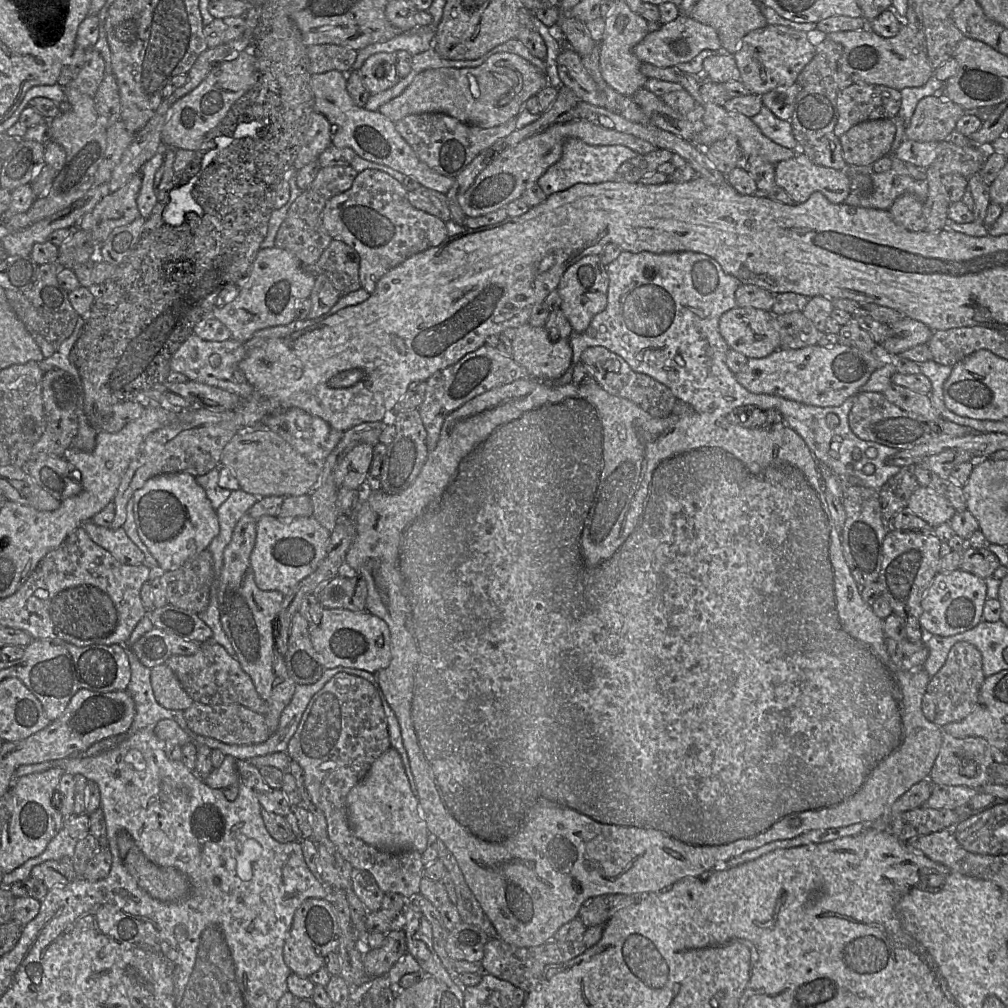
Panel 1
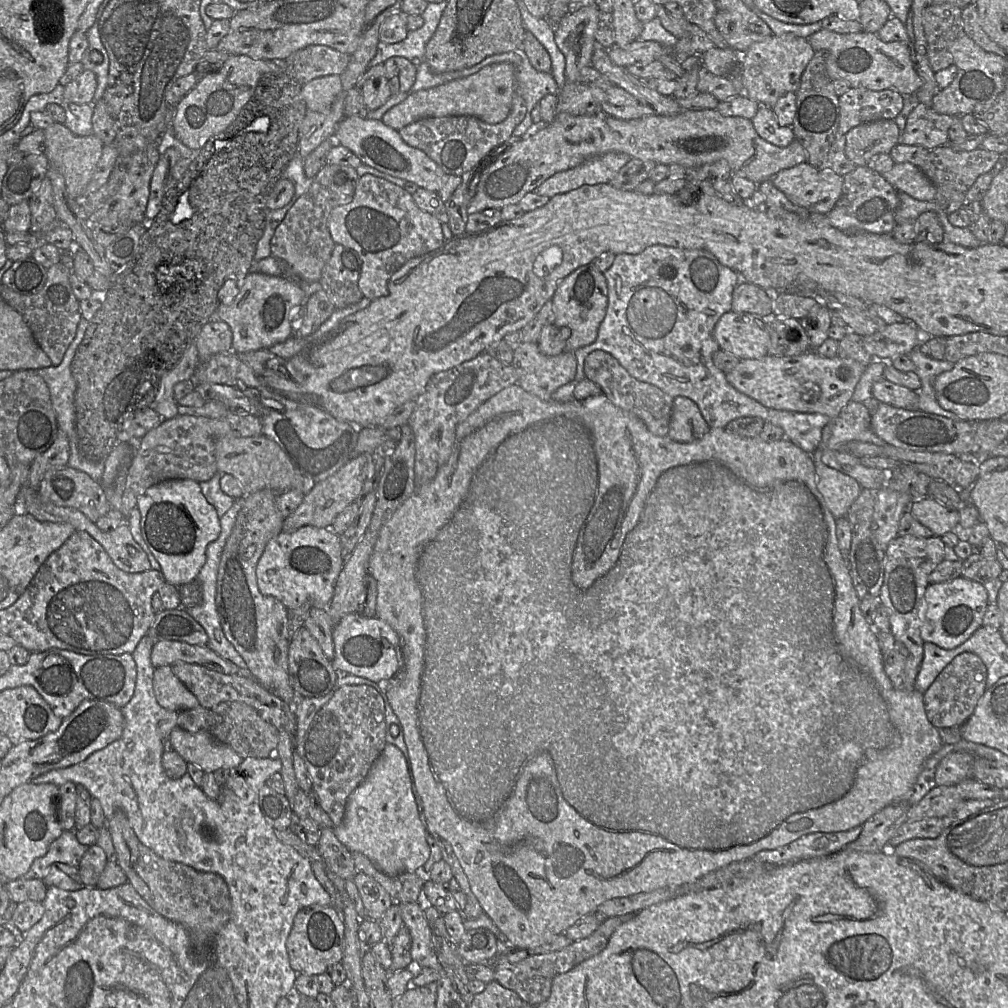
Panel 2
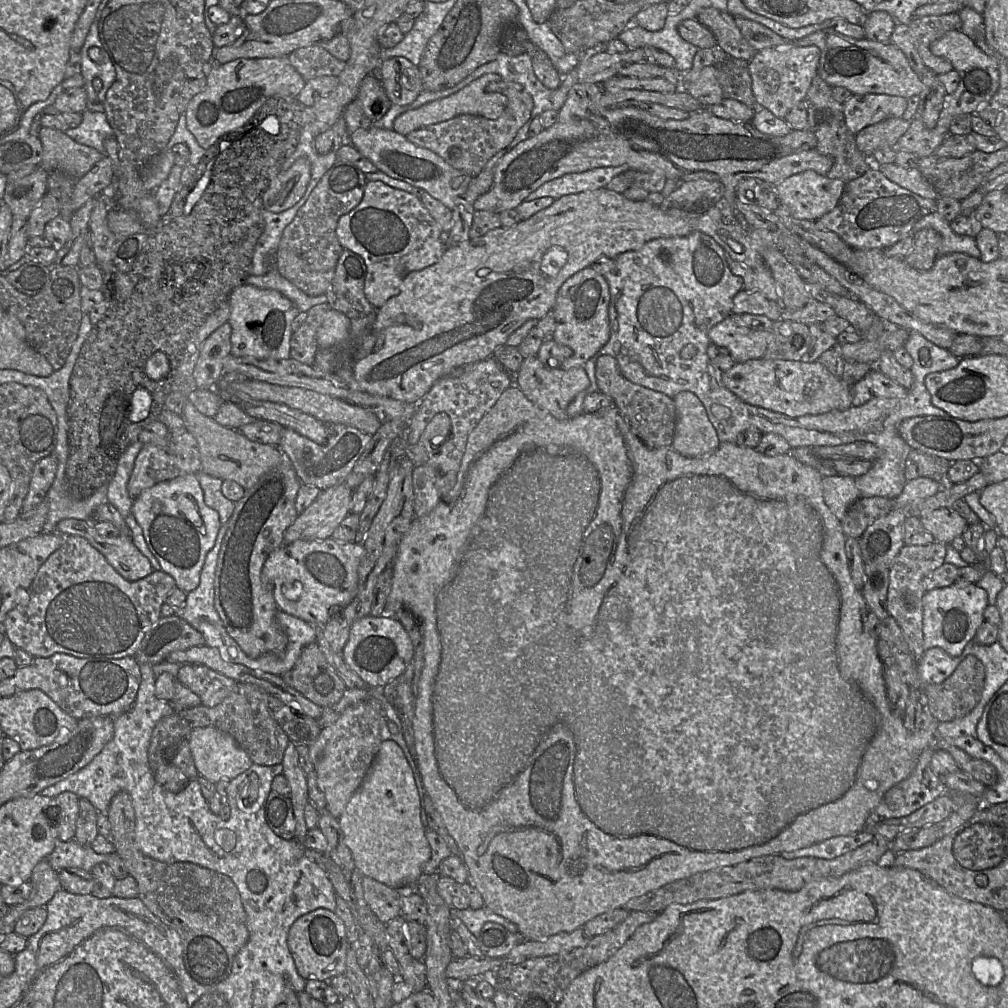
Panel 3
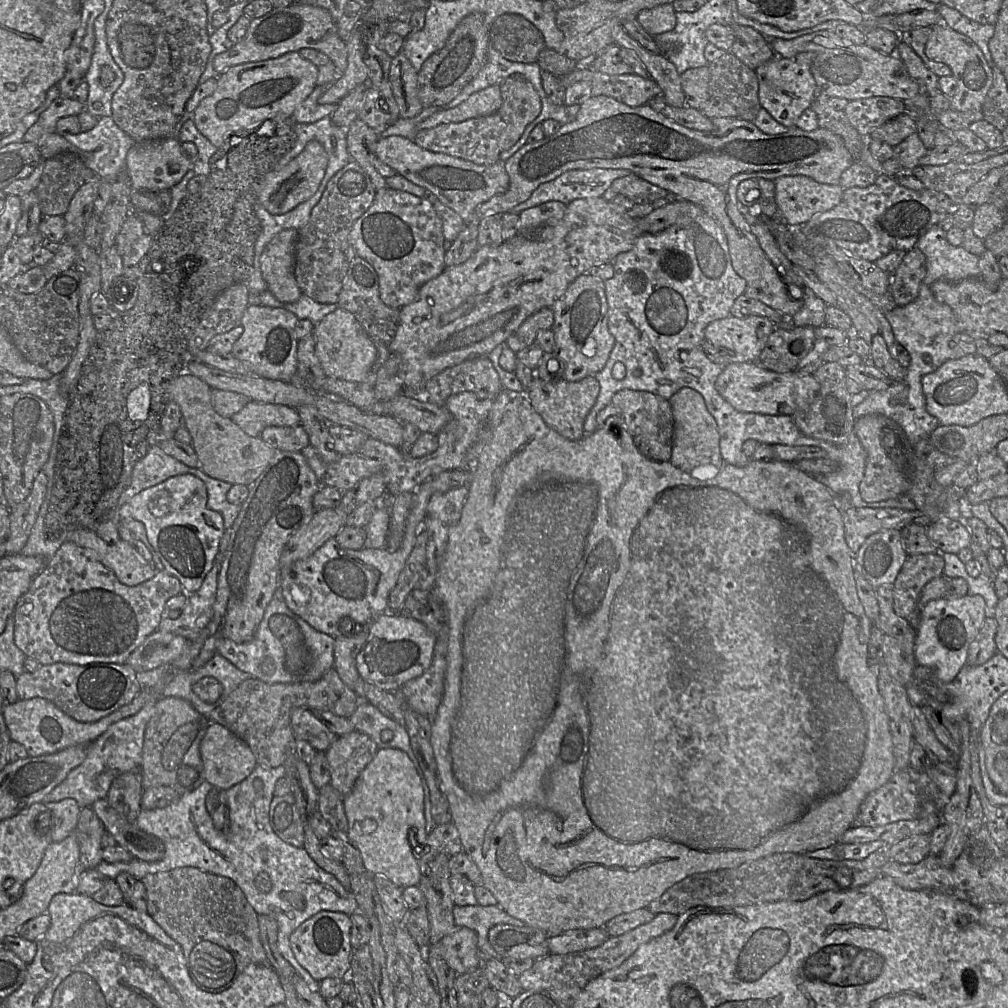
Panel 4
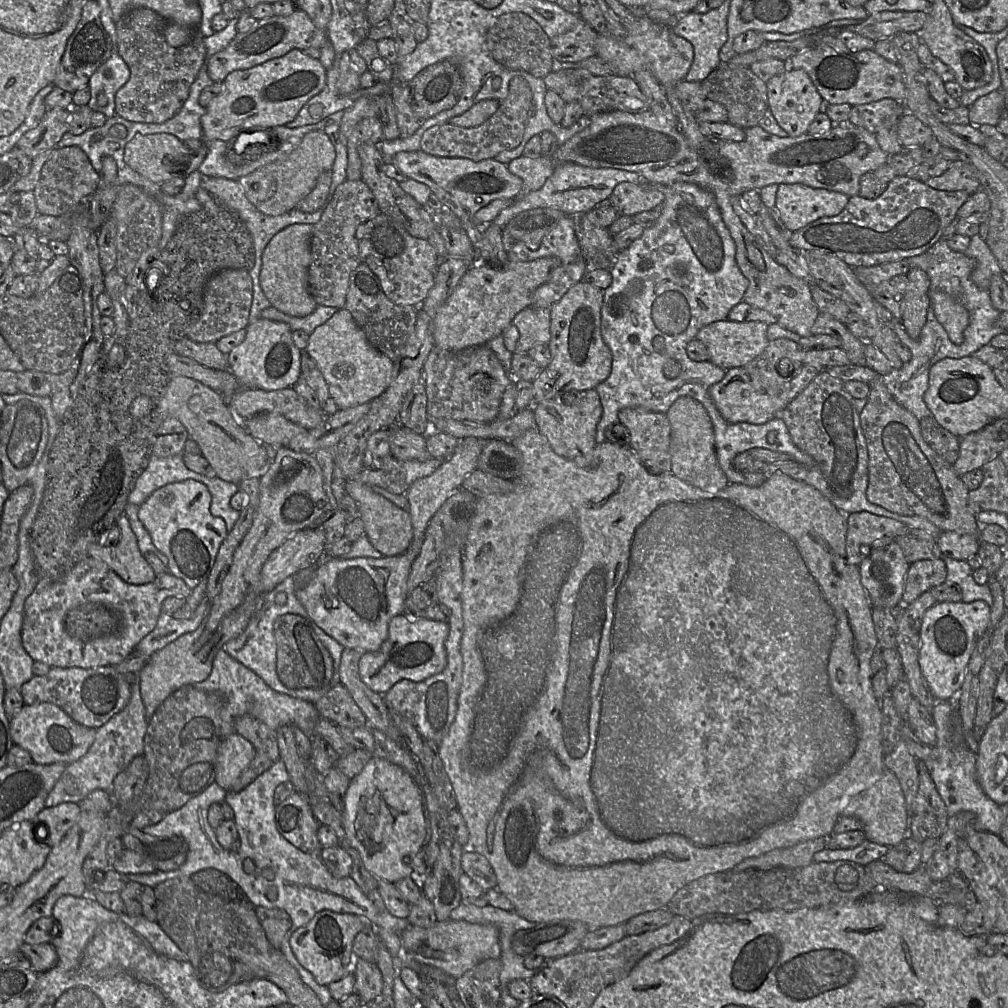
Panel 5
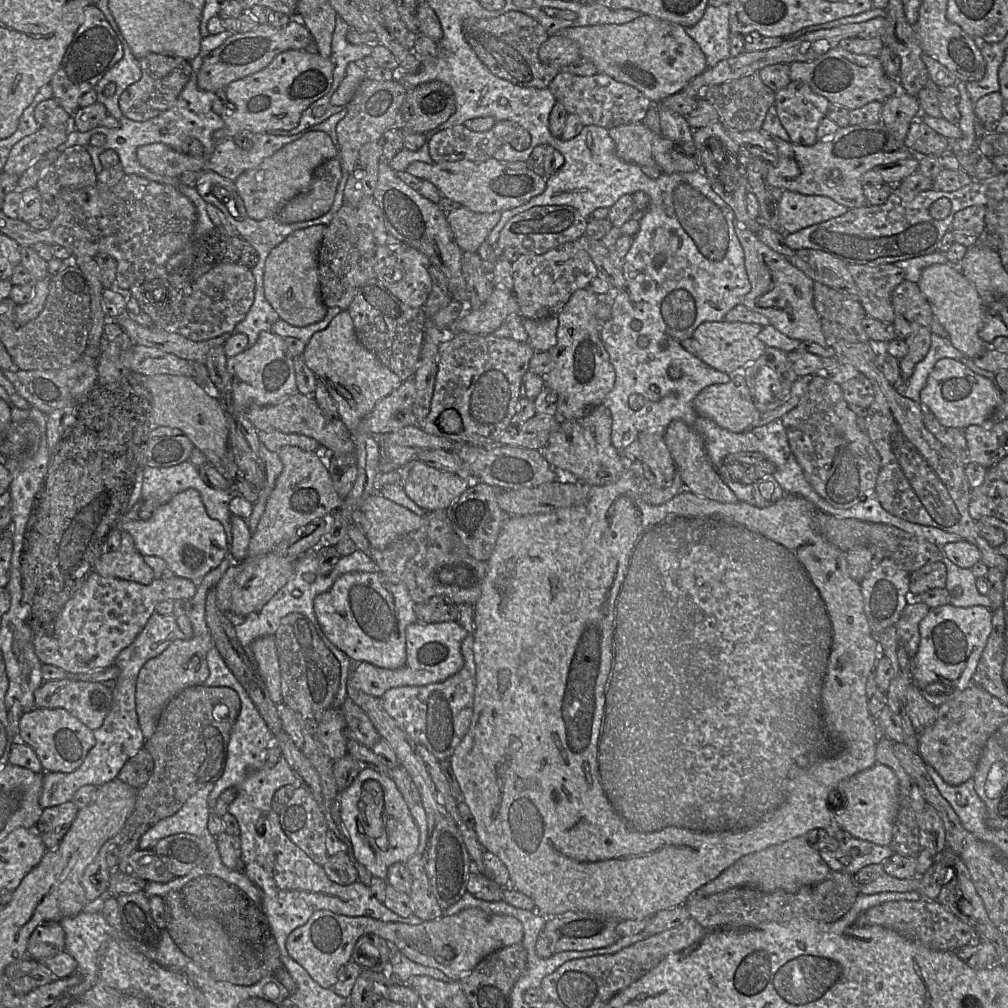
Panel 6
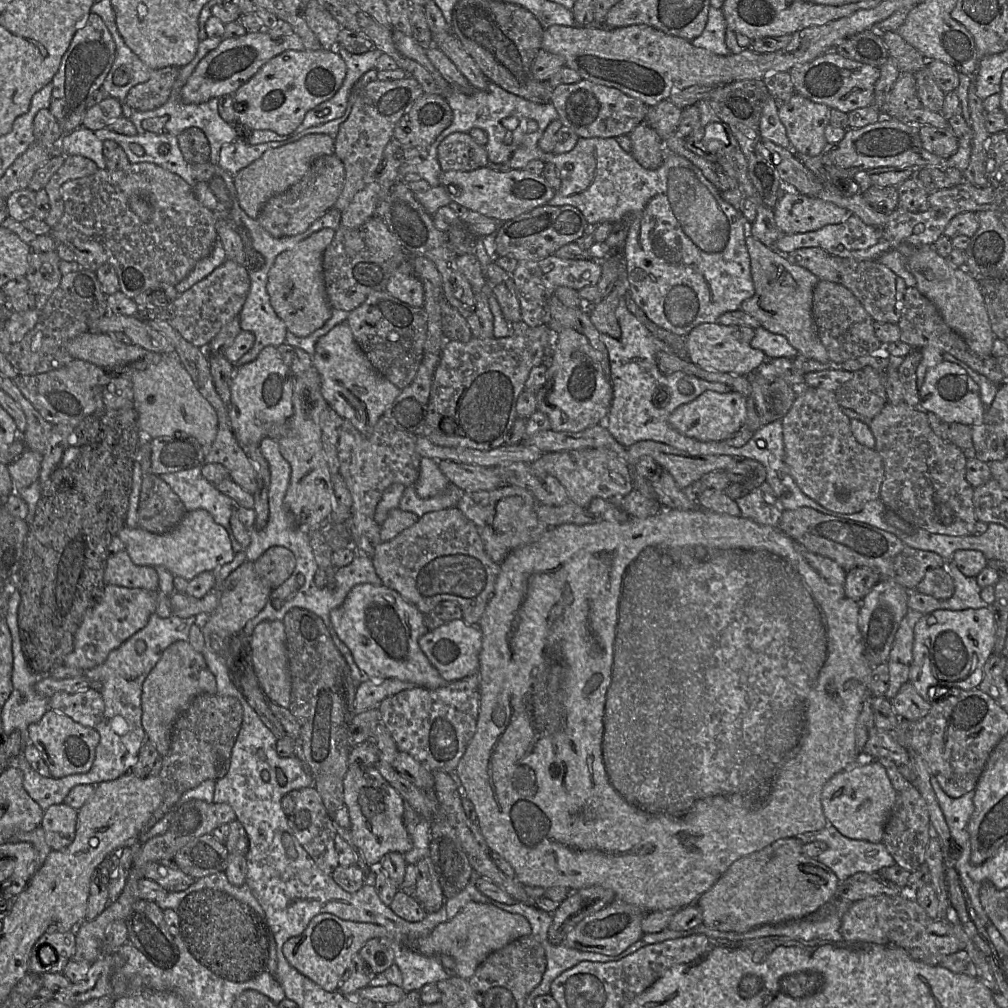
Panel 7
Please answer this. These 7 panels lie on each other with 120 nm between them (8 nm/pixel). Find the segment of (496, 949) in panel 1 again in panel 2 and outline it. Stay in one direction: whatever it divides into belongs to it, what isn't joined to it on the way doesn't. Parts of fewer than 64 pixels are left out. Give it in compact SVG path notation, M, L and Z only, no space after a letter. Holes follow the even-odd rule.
M635 914L606 918L590 936L572 941L571 944L561 950L542 954L528 954L526 958L513 963L507 959L505 953L499 954L492 964L494 979L503 987L516 992L525 1003L537 1006L549 997L555 976L571 970L577 964L600 953L607 946L614 931L623 922L631 919L633 915Z

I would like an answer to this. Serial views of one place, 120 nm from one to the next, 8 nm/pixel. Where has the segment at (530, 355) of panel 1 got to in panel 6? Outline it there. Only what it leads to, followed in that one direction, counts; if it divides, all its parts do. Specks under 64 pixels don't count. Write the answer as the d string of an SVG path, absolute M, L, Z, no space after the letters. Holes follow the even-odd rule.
M602 403L580 419L559 423L557 431L550 434L542 454L557 471L557 481L581 482L589 486L602 486L616 482L625 468L625 459L611 443L611 414Z

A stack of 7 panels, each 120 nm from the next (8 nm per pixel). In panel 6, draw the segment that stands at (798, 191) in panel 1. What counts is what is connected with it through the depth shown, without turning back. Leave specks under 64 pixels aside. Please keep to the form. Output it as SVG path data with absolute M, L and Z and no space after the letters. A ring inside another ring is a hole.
M784 190L778 201L782 231L794 233L808 226L844 215L849 208L827 196Z

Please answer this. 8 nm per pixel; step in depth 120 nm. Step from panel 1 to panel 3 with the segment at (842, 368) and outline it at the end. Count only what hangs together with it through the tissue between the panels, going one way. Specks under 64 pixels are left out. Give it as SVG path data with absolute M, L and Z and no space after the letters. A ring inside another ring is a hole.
M763 357L752 359L743 363L736 363L732 368L724 371L722 373L722 382L728 390L742 401L791 417L808 414L819 415L831 411L844 411L852 406L852 386L843 381L842 378L832 375L818 360L806 363L801 360L770 360Z

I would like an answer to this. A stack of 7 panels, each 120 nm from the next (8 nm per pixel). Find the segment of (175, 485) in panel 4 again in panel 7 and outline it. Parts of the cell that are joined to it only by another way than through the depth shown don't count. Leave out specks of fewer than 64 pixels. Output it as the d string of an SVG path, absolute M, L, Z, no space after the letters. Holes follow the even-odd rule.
M204 509L189 511L169 532L154 534L139 527L124 526L118 533L132 562L139 566L163 566L173 576L189 581L203 572L211 572L233 560L235 553L228 533Z

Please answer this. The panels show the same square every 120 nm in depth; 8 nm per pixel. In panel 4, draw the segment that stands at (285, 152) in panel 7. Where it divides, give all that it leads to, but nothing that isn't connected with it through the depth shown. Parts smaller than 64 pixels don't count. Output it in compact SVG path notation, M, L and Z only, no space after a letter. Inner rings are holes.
M317 140L309 141L301 153L281 169L274 169L265 175L258 194L258 202L270 214L281 215L308 200L319 188L325 175L328 156Z

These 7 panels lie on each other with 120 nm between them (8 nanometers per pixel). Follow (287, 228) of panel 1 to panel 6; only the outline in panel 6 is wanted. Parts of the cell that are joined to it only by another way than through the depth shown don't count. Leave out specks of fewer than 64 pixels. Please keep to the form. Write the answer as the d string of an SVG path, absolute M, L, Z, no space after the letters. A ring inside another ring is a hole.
M373 197L365 198L356 206L341 206L326 226L318 250L320 294L327 308L348 310L359 287L367 280L375 278L375 254L378 246L386 243L387 237L381 211Z

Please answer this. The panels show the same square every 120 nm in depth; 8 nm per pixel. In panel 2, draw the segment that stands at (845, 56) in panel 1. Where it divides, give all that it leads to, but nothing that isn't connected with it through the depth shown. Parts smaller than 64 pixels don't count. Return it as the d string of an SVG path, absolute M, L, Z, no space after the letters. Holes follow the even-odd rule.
M821 29L806 38L815 52L825 51L826 68L832 80L846 80L851 88L867 88L874 91L890 89L901 95L911 95L923 81L911 60L909 45L899 41L884 42L877 34L857 32L840 34Z

